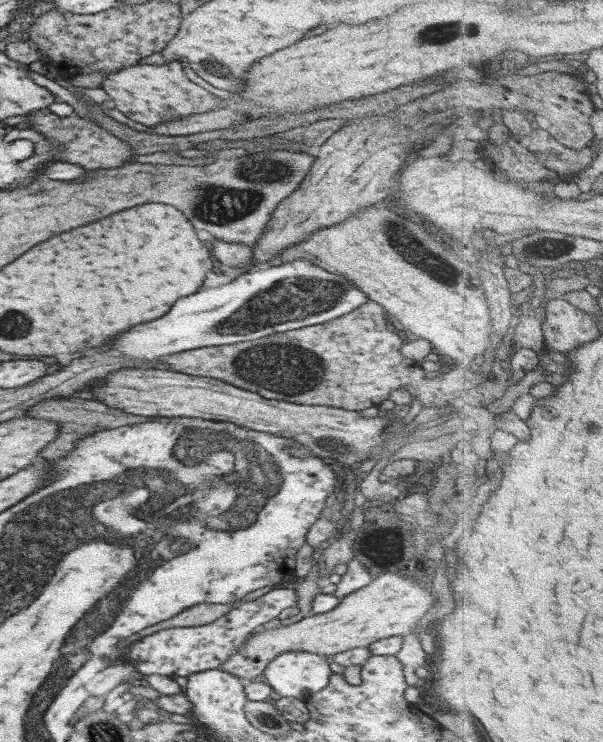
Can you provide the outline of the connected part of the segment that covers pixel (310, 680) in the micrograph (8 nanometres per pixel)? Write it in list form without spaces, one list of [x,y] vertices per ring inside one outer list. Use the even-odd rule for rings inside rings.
[[[283,652],[267,662],[261,680],[272,688],[273,697],[304,700],[327,686],[329,661],[311,652]]]

